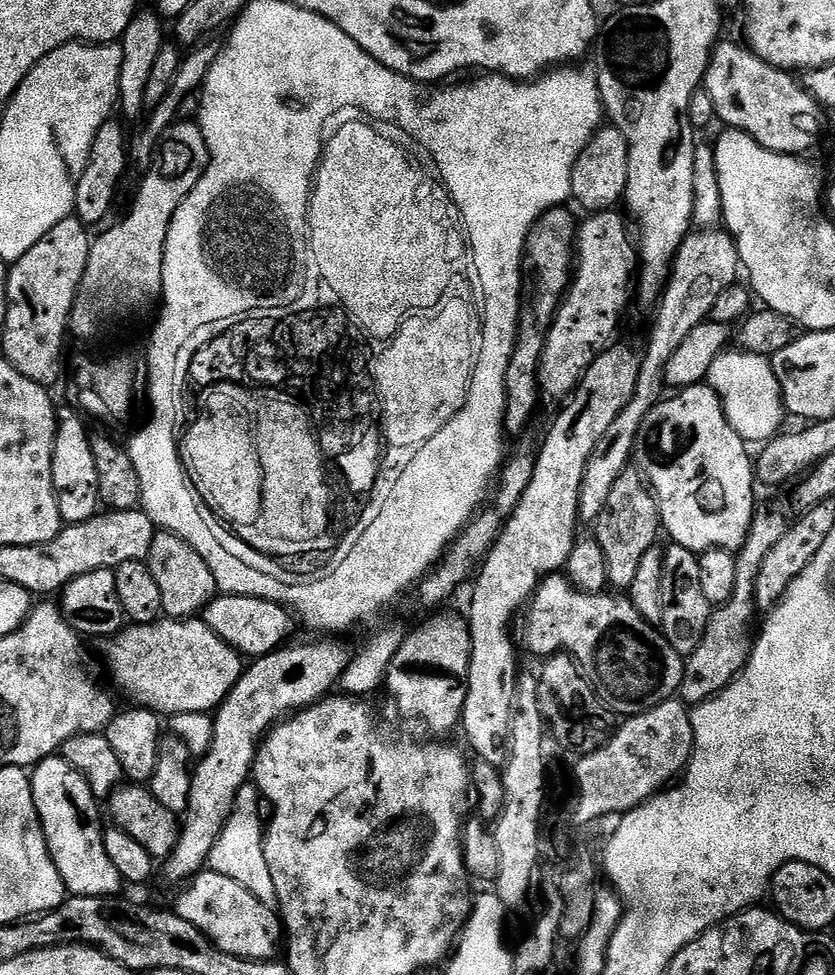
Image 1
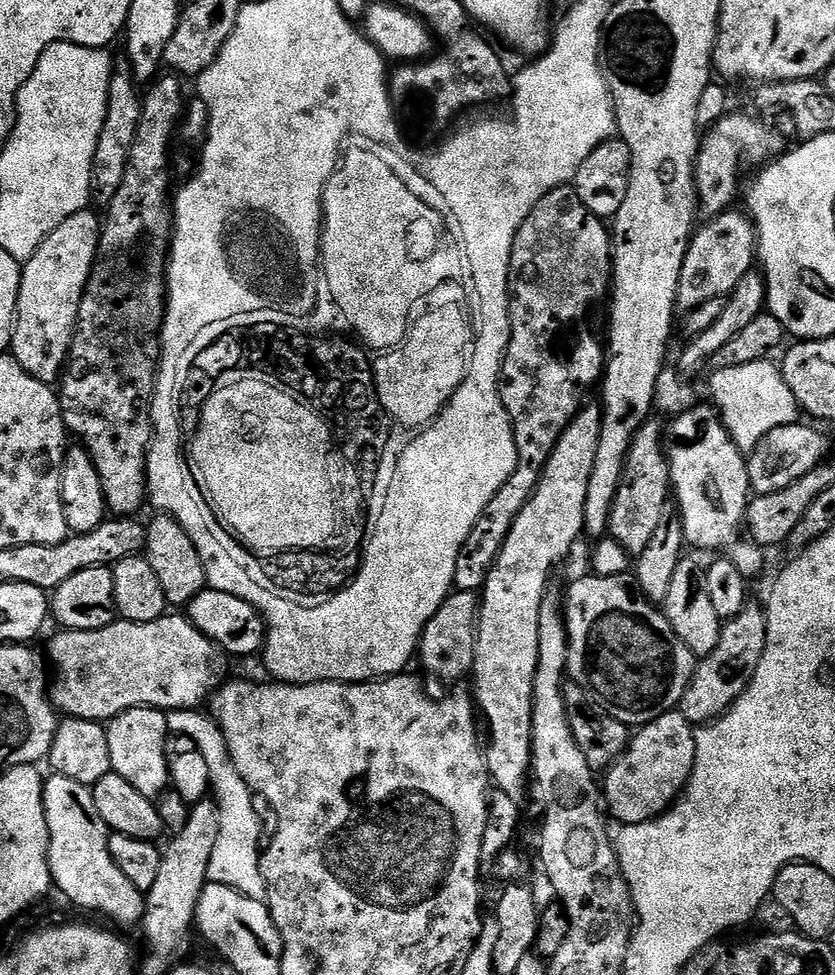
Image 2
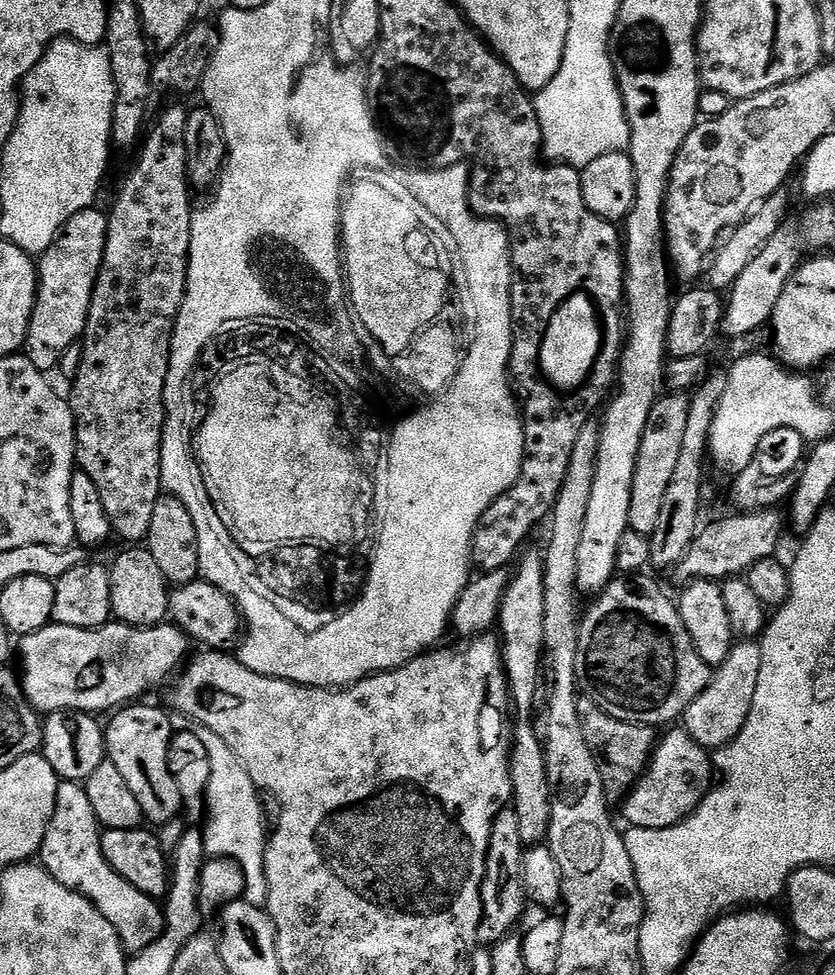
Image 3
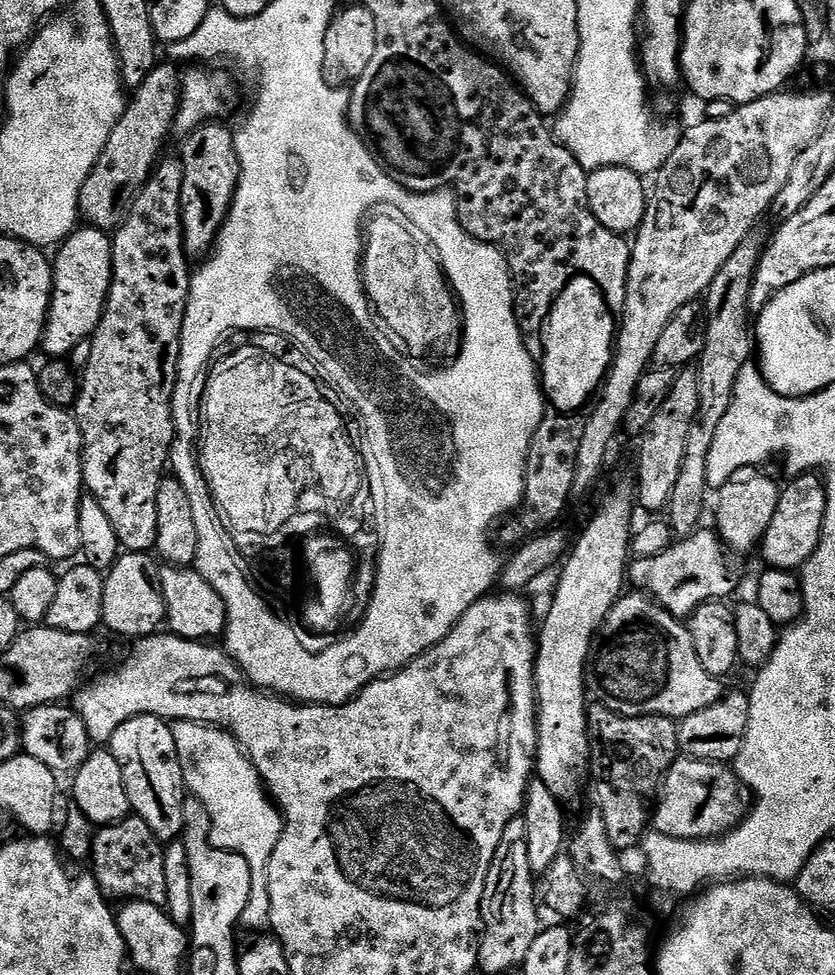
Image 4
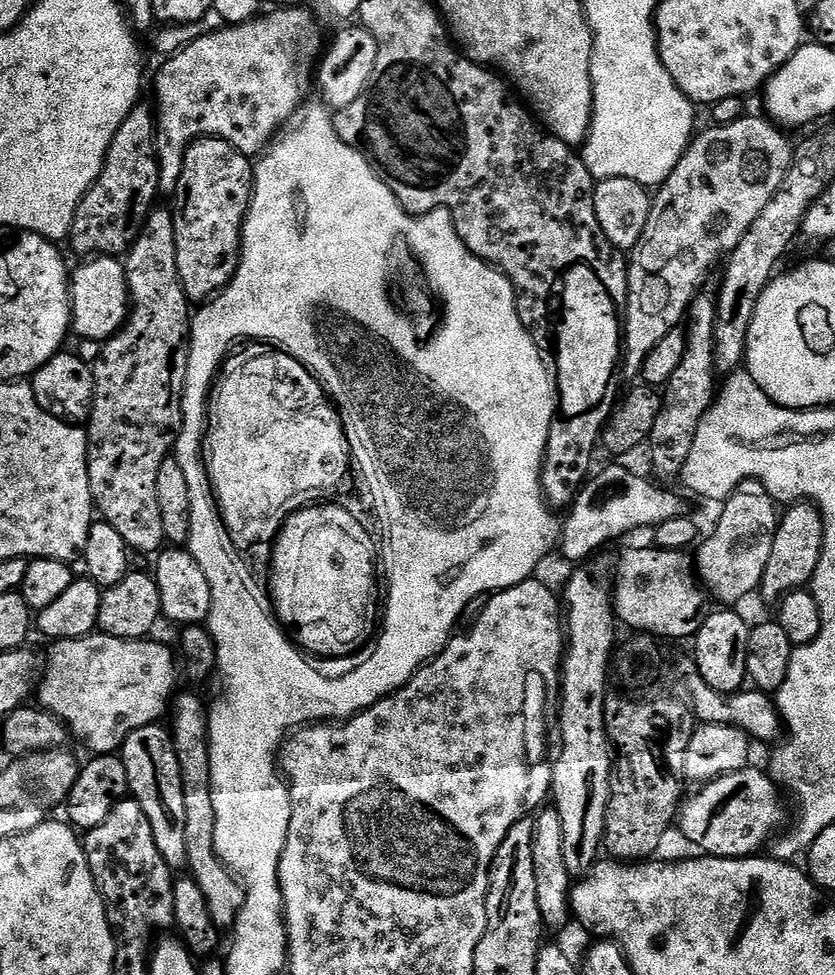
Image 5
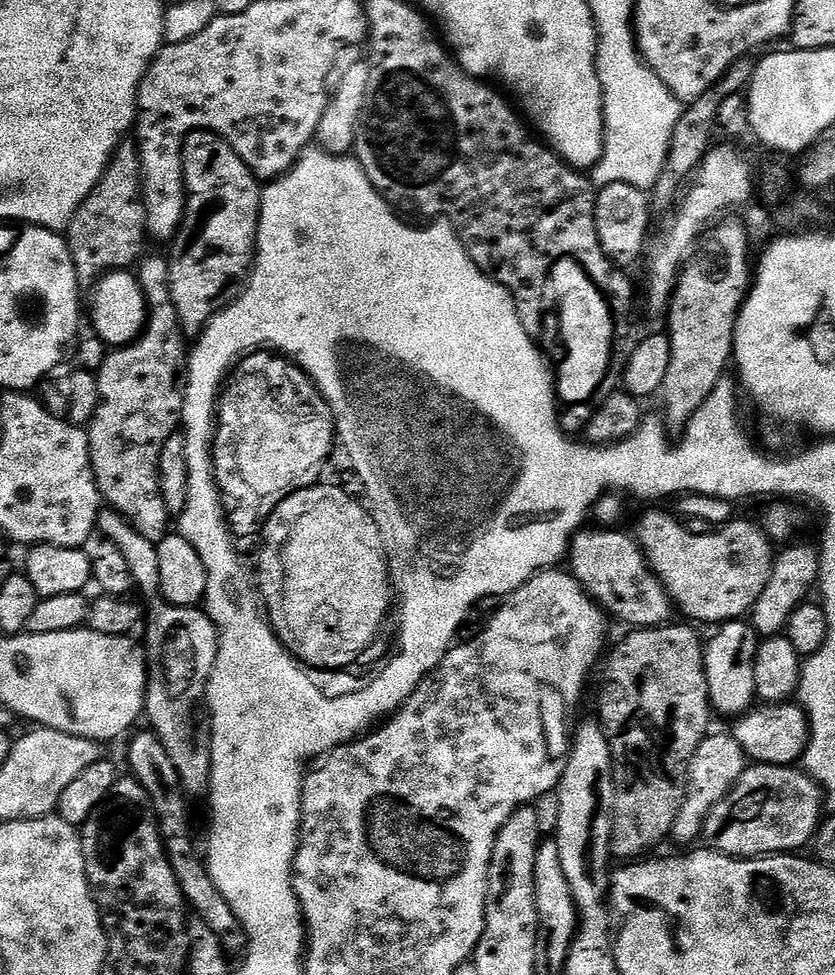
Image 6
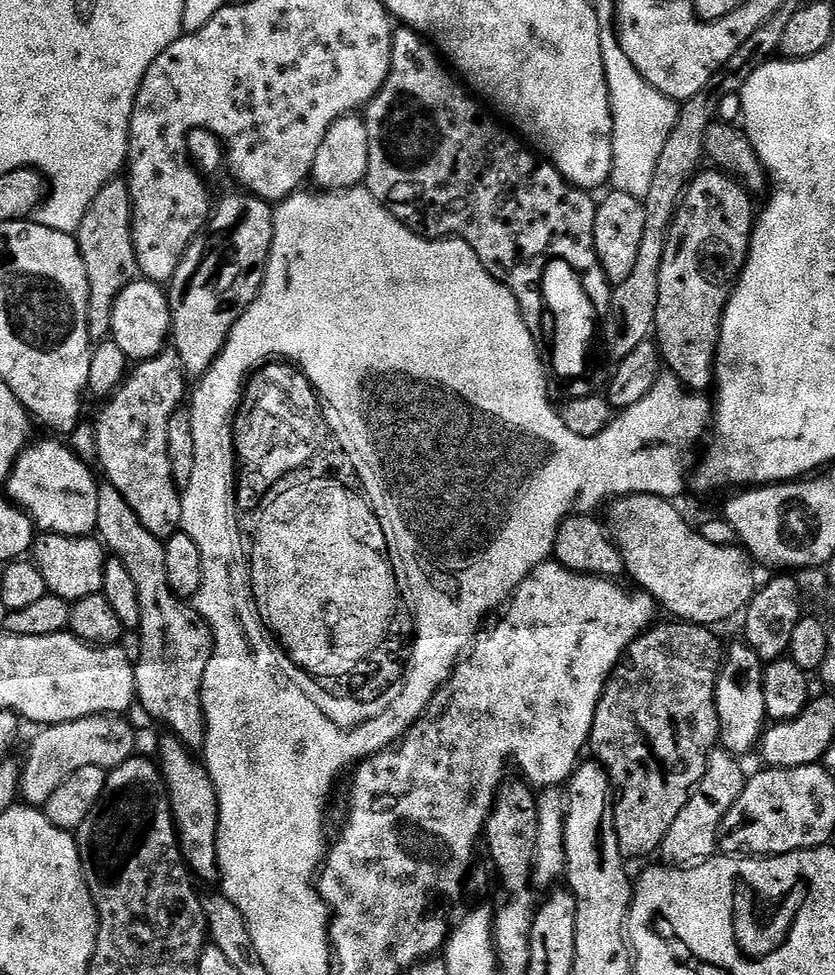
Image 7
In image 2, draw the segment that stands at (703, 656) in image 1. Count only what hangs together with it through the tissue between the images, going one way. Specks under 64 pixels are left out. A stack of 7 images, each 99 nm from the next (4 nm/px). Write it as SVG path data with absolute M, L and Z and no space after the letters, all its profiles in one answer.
M749 602L734 619L727 621L720 629L718 646L709 656L697 663L696 673L688 683L688 689L680 699L679 712L693 726L711 724L727 712L740 695L747 690L754 678L754 670L758 670L758 662L762 662L762 654L766 650L766 622L768 617L765 609Z

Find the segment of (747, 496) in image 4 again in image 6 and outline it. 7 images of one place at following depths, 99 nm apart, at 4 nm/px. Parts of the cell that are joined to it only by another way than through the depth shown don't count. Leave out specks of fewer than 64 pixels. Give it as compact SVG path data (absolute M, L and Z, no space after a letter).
M669 512L646 513L634 531L634 539L644 550L649 567L655 570L677 611L681 611L685 615L683 617L693 623L704 622L711 626L745 617L761 597L772 573L774 546L763 527L757 521L755 524L752 520L733 518L723 525L722 530L713 530L710 534L690 534L687 526Z

